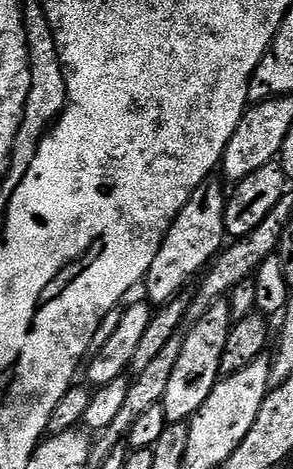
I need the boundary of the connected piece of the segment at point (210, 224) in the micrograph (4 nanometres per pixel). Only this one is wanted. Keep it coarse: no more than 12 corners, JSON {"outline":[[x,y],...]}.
{"outline":[[224,182],[181,207],[145,278],[152,306],[180,296],[224,248]]}

